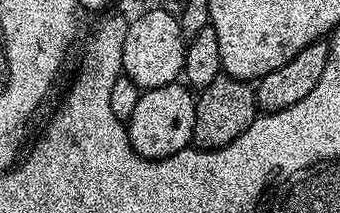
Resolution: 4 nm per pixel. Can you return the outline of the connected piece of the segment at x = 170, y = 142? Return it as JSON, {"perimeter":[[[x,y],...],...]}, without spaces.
{"perimeter":[[[179,81],[144,90],[133,117],[126,120],[127,136],[135,152],[146,159],[164,159],[186,149],[195,133],[195,100],[196,96]]]}

